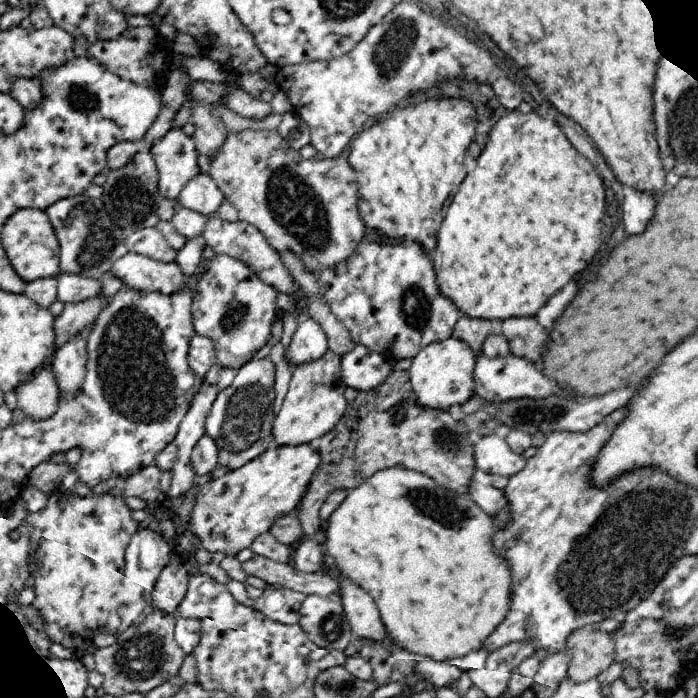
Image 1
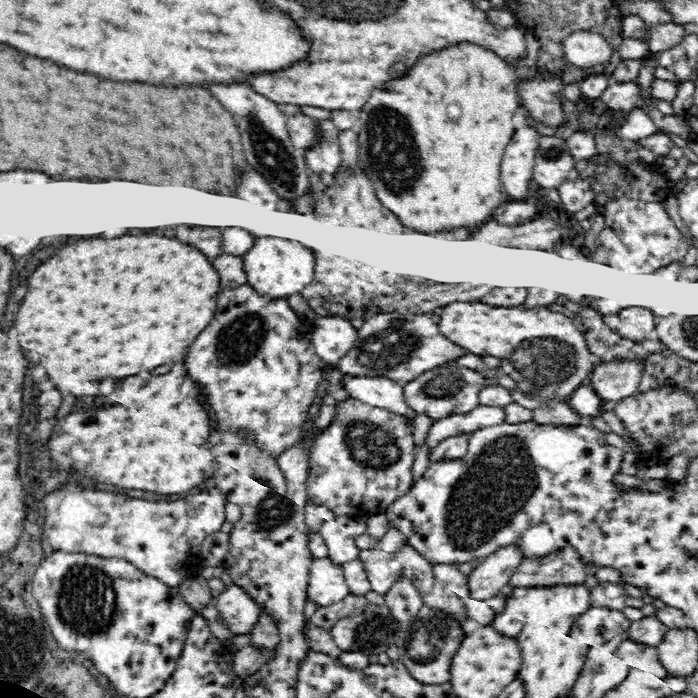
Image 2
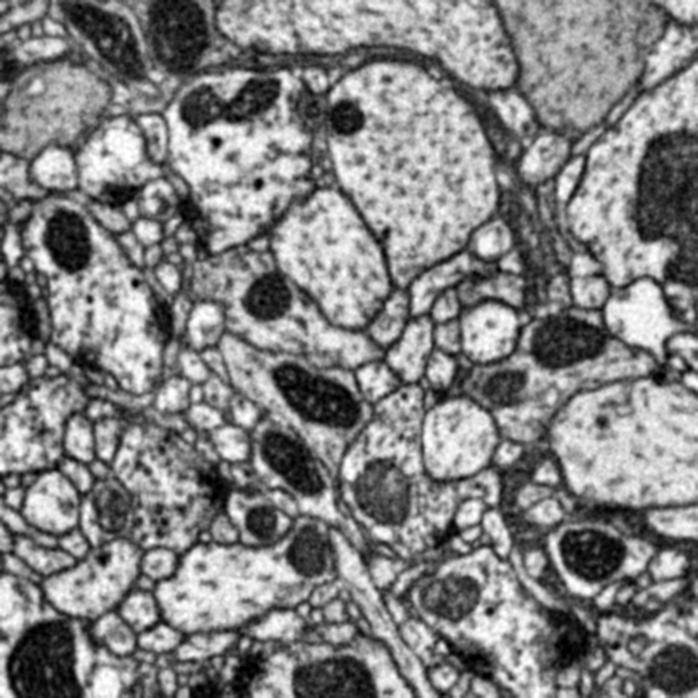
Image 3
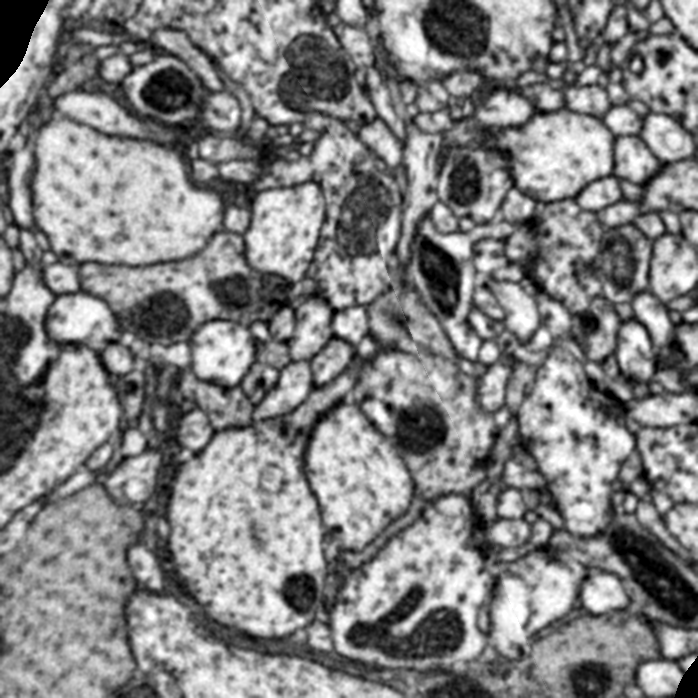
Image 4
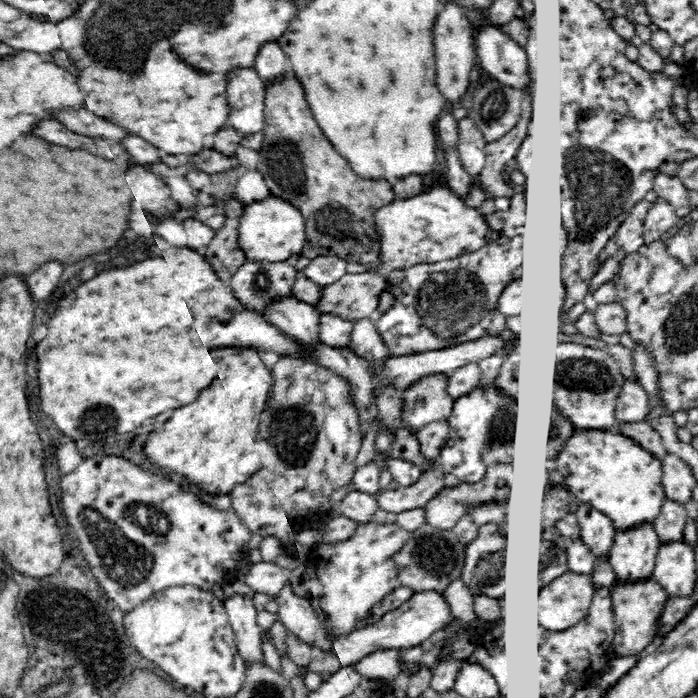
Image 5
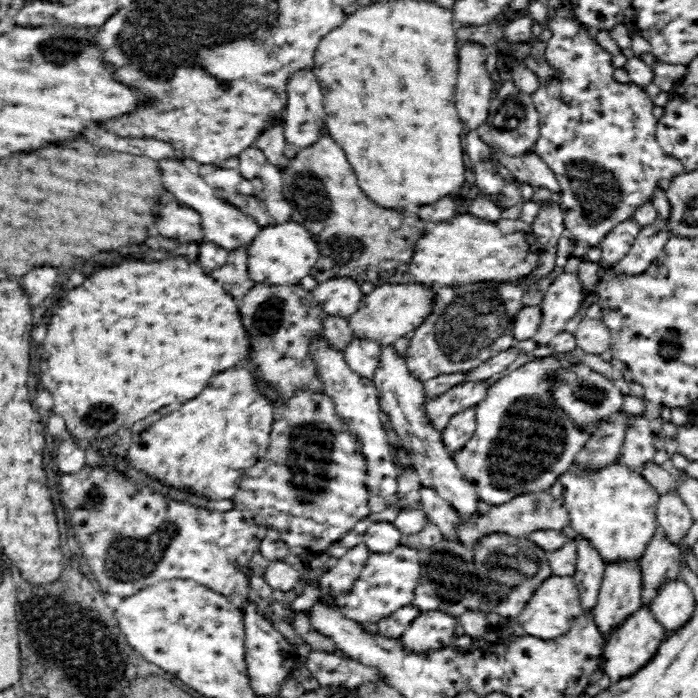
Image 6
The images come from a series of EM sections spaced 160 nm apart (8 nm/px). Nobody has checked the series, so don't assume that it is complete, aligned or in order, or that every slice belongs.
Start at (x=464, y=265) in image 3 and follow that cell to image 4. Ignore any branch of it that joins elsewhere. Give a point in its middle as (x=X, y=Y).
(x=297, y=383)

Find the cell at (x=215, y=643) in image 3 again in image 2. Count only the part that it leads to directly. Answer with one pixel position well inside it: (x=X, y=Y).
(x=597, y=632)

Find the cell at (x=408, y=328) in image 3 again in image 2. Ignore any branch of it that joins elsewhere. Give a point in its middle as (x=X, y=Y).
(x=398, y=348)

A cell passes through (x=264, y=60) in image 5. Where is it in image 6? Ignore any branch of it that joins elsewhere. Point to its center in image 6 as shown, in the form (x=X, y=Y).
(x=304, y=119)

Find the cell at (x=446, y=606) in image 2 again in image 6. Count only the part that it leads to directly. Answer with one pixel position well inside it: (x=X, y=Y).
(x=401, y=396)

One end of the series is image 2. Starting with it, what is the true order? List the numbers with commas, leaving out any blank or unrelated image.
2, 1, 6, 5, 4, 3

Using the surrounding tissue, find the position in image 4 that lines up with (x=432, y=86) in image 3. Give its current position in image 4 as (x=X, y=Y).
(x=204, y=589)

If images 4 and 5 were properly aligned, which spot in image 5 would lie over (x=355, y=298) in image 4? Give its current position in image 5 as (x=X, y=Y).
(x=383, y=315)

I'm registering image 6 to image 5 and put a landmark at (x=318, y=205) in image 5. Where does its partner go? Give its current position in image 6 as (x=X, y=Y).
(x=339, y=217)

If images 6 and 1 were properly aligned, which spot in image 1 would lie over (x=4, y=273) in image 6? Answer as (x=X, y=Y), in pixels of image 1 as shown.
(x=666, y=219)

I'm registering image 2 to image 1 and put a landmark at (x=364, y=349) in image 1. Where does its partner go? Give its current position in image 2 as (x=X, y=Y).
(x=322, y=333)

